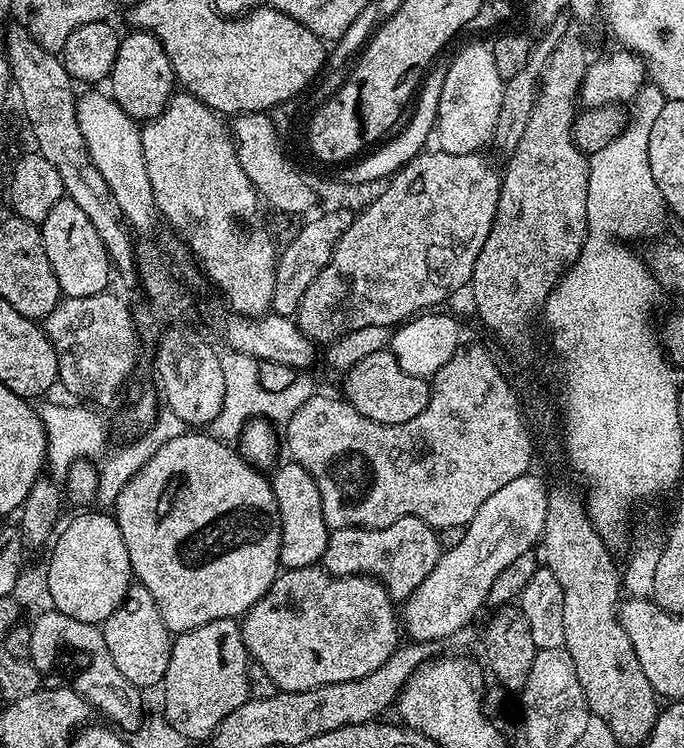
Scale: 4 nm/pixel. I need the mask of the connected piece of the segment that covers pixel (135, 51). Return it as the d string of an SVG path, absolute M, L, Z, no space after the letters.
M132 30L129 33L129 36L125 35L121 39L118 46L118 58L110 77L110 95L133 120L147 122L164 112L178 81L170 58L156 36L143 30Z

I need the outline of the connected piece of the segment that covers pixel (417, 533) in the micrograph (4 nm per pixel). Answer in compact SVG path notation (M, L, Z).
M407 516L385 528L331 529L322 567L332 576L371 576L384 585L393 601L404 602L422 585L441 553L437 529Z

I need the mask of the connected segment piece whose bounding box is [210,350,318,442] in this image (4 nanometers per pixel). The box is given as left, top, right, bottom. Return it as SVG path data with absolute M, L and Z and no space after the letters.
M231 350L221 351L219 355L223 377L226 378L226 394L222 410L210 425L210 435L216 440L235 441L248 420L263 418L273 422L279 422L279 420L287 422L306 401L317 395L316 380L314 377L308 376L312 374L297 375L296 380L287 390L271 392L270 390L262 390L256 373L258 361L252 356Z

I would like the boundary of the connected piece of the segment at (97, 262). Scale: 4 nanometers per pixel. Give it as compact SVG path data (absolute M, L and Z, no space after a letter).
M67 198L58 201L39 227L42 242L46 246L46 258L50 258L50 266L54 266L54 274L64 296L90 298L90 294L109 291L110 261L107 246L76 202Z

